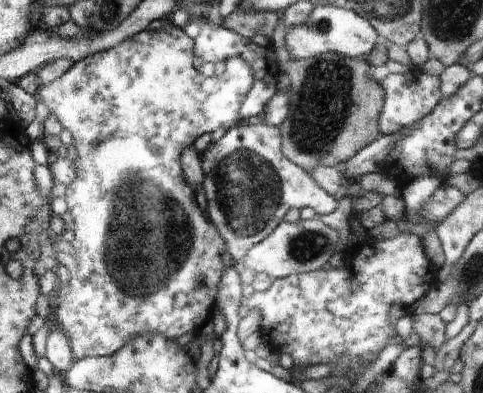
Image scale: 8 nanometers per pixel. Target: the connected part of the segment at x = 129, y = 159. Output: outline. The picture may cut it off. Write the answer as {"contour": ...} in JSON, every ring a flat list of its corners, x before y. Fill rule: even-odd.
{"contour":[[169,25,167,28,151,31,145,30,140,34,126,39,123,43,109,49,88,55,81,61,74,62,66,74,55,81,38,87,37,100,41,102,63,129,68,130,74,138,74,146,78,151,78,158,73,163,76,178,66,189,66,204,72,214,74,224,74,241,71,242,71,254,58,254,58,263,64,265,70,273,68,293,62,295,62,300,54,306,52,322,62,329,68,339,75,360,99,356,115,355,126,343,141,336,167,336,170,340,178,340,187,333,198,333,201,328,212,319,215,306,215,296,219,280,224,269,233,266,234,260,227,253,224,241,220,238,216,227,211,223,206,211,201,209,195,201,195,188,190,187,183,179,181,167,182,153,195,141,206,133,212,133,221,127,230,129,240,125,239,112,248,91,255,81,254,71,250,65,239,56,226,60,226,71,222,75,206,77,193,65,193,48,195,39,186,35,182,28]]}

